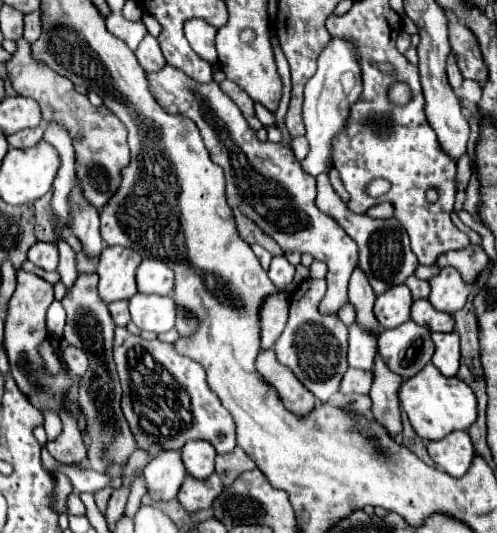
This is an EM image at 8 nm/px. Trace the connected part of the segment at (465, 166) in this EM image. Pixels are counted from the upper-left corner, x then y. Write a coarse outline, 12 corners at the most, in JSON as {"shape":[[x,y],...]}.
{"shape":[[467,153],[457,164],[457,191],[465,191],[473,173]]}

